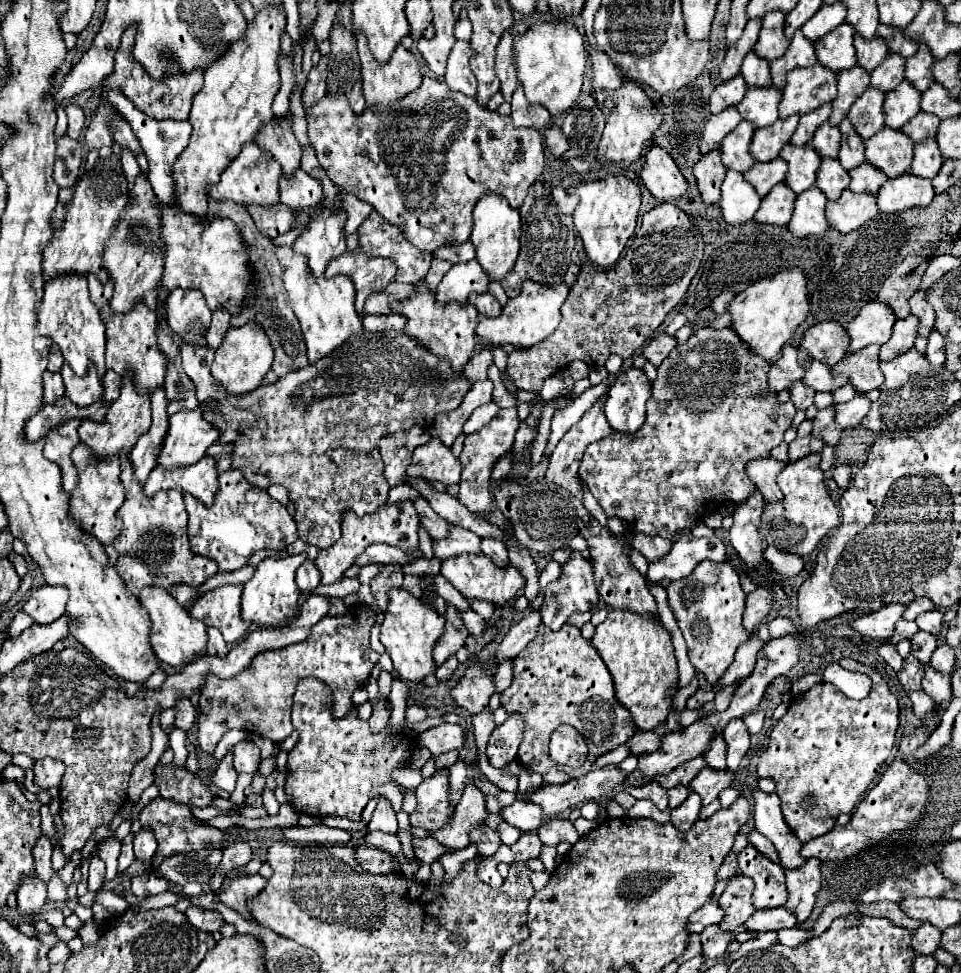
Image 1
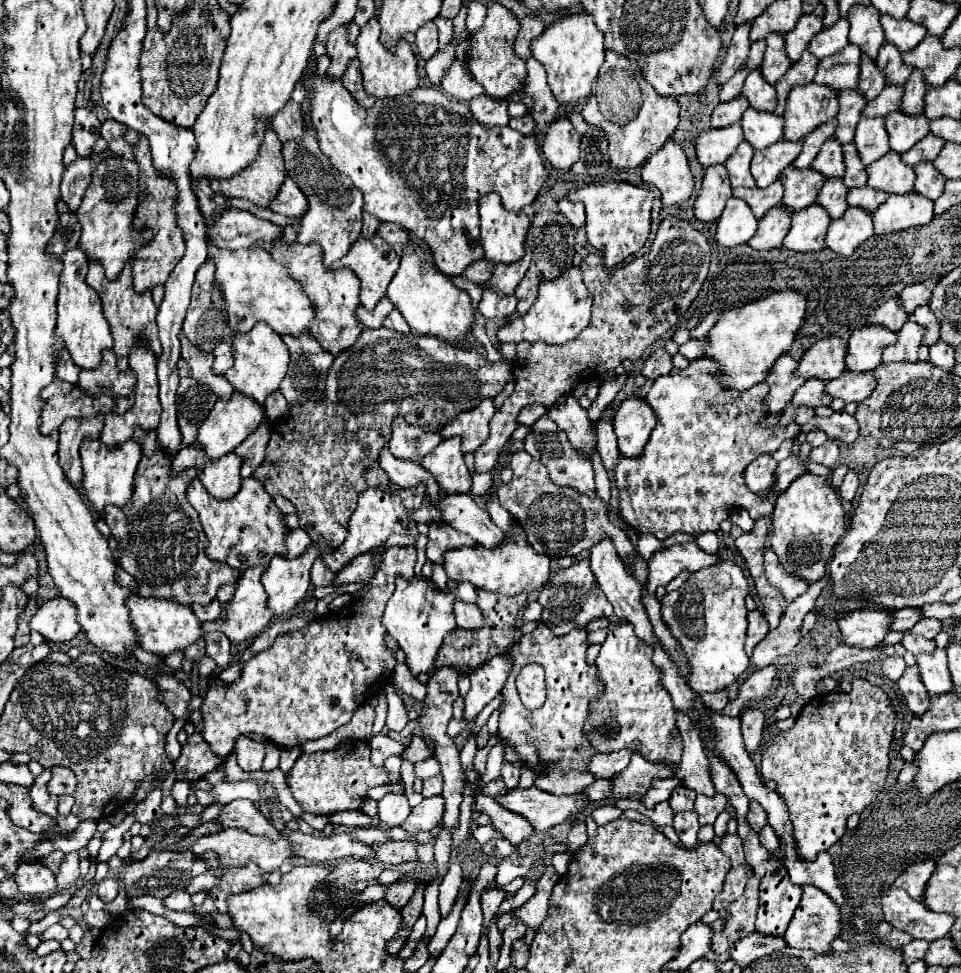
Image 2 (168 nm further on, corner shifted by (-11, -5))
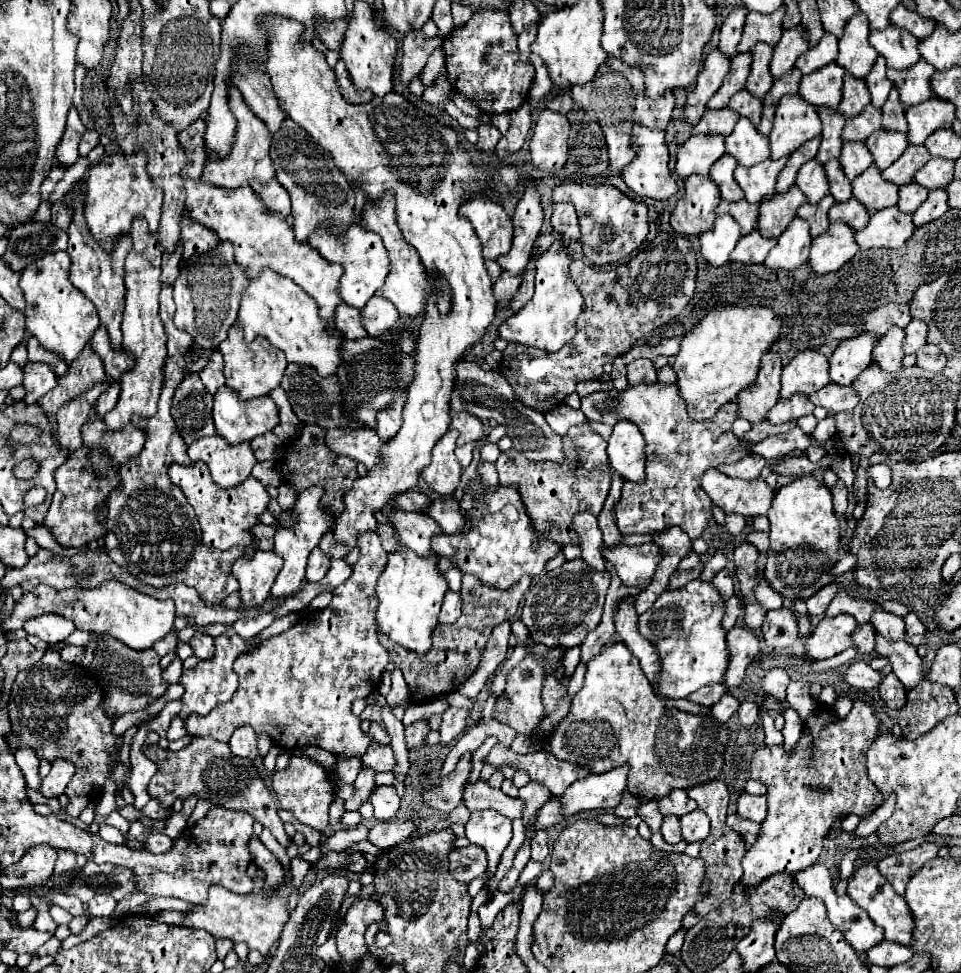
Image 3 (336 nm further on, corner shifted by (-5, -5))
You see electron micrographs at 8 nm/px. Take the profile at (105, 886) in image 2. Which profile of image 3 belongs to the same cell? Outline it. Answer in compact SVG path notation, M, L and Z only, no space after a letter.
M103 893L103 895L95 895L87 907L93 917L111 917L115 911L115 905L117 905L117 901Z

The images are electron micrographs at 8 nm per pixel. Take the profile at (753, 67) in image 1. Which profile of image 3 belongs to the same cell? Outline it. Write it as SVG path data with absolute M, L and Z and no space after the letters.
M745 89L739 91L737 95L733 95L733 99L729 101L729 109L739 113L741 117L747 117L755 127L759 125L759 119L761 119L761 101L753 99Z

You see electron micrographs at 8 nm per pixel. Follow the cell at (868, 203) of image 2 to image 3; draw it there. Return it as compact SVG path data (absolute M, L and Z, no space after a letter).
M851 199L849 203L835 203L829 209L829 221L843 221L847 223L853 231L859 231L867 225L869 221L869 211L865 211L865 207L861 207L861 203L857 203L857 199Z

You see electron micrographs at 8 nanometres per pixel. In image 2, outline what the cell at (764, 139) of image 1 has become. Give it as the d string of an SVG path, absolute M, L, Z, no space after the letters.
M779 139L775 145L765 147L763 151L755 151L751 161L751 173L759 187L767 187L779 179L783 169L795 161L801 151L801 141Z

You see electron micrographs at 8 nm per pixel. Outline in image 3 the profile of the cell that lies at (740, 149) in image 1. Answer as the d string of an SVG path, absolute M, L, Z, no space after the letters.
M723 155L717 163L711 165L709 177L713 179L713 183L719 187L721 197L725 201L741 201L741 187L737 187L735 179L733 179L733 169L737 167L737 161L731 155Z

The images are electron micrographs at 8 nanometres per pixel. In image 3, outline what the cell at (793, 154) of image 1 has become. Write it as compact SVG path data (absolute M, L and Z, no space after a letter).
M791 187L785 195L773 195L769 203L761 203L757 221L759 233L767 239L779 237L793 221L795 211L801 203L805 203L805 195L801 195L797 187Z

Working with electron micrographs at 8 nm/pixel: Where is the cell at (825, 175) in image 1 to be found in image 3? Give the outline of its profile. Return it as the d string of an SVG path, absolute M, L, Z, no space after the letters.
M829 195L825 199L821 199L821 203L817 203L817 207L809 207L809 203L801 205L795 213L795 217L805 219L809 223L809 231L811 237L817 237L821 233L825 233L829 229L829 219L827 219L827 211L831 209L833 199L829 199Z

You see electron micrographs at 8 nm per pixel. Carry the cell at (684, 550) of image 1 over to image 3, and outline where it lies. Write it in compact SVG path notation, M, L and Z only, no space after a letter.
M655 543L643 545L613 545L601 547L601 553L607 563L611 563L619 579L629 587L645 589L661 561L661 551Z

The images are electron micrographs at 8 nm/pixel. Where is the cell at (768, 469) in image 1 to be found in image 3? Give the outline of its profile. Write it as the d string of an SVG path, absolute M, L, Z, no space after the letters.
M745 455L743 459L735 461L735 463L725 463L721 467L717 467L721 473L725 473L727 477L735 477L735 479L745 479L745 481L753 481L759 477L761 469L765 467L765 459L761 459L761 455Z

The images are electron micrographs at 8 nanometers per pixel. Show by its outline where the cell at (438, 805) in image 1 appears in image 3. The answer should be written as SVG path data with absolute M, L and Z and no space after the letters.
M419 819L375 823L373 827L369 827L367 839L369 839L369 843L373 843L379 849L389 849L389 847L395 847L397 843L407 841L417 825L419 825Z

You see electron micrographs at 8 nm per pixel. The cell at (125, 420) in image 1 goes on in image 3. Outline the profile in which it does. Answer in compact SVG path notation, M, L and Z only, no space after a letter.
M137 217L131 223L129 235L133 237L133 249L125 259L125 315L123 315L123 347L135 355L135 367L121 375L121 393L117 405L105 415L105 423L109 429L119 429L129 423L131 415L137 413L141 417L153 417L157 413L157 403L163 387L163 365L167 357L167 335L163 331L163 323L159 319L159 291L161 291L161 245L157 235L147 231L147 221Z

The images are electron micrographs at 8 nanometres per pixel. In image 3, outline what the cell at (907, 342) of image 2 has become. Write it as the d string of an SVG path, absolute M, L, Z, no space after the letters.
M891 327L885 337L881 337L873 349L873 361L887 373L901 369L903 359L903 339L905 331L901 327Z

